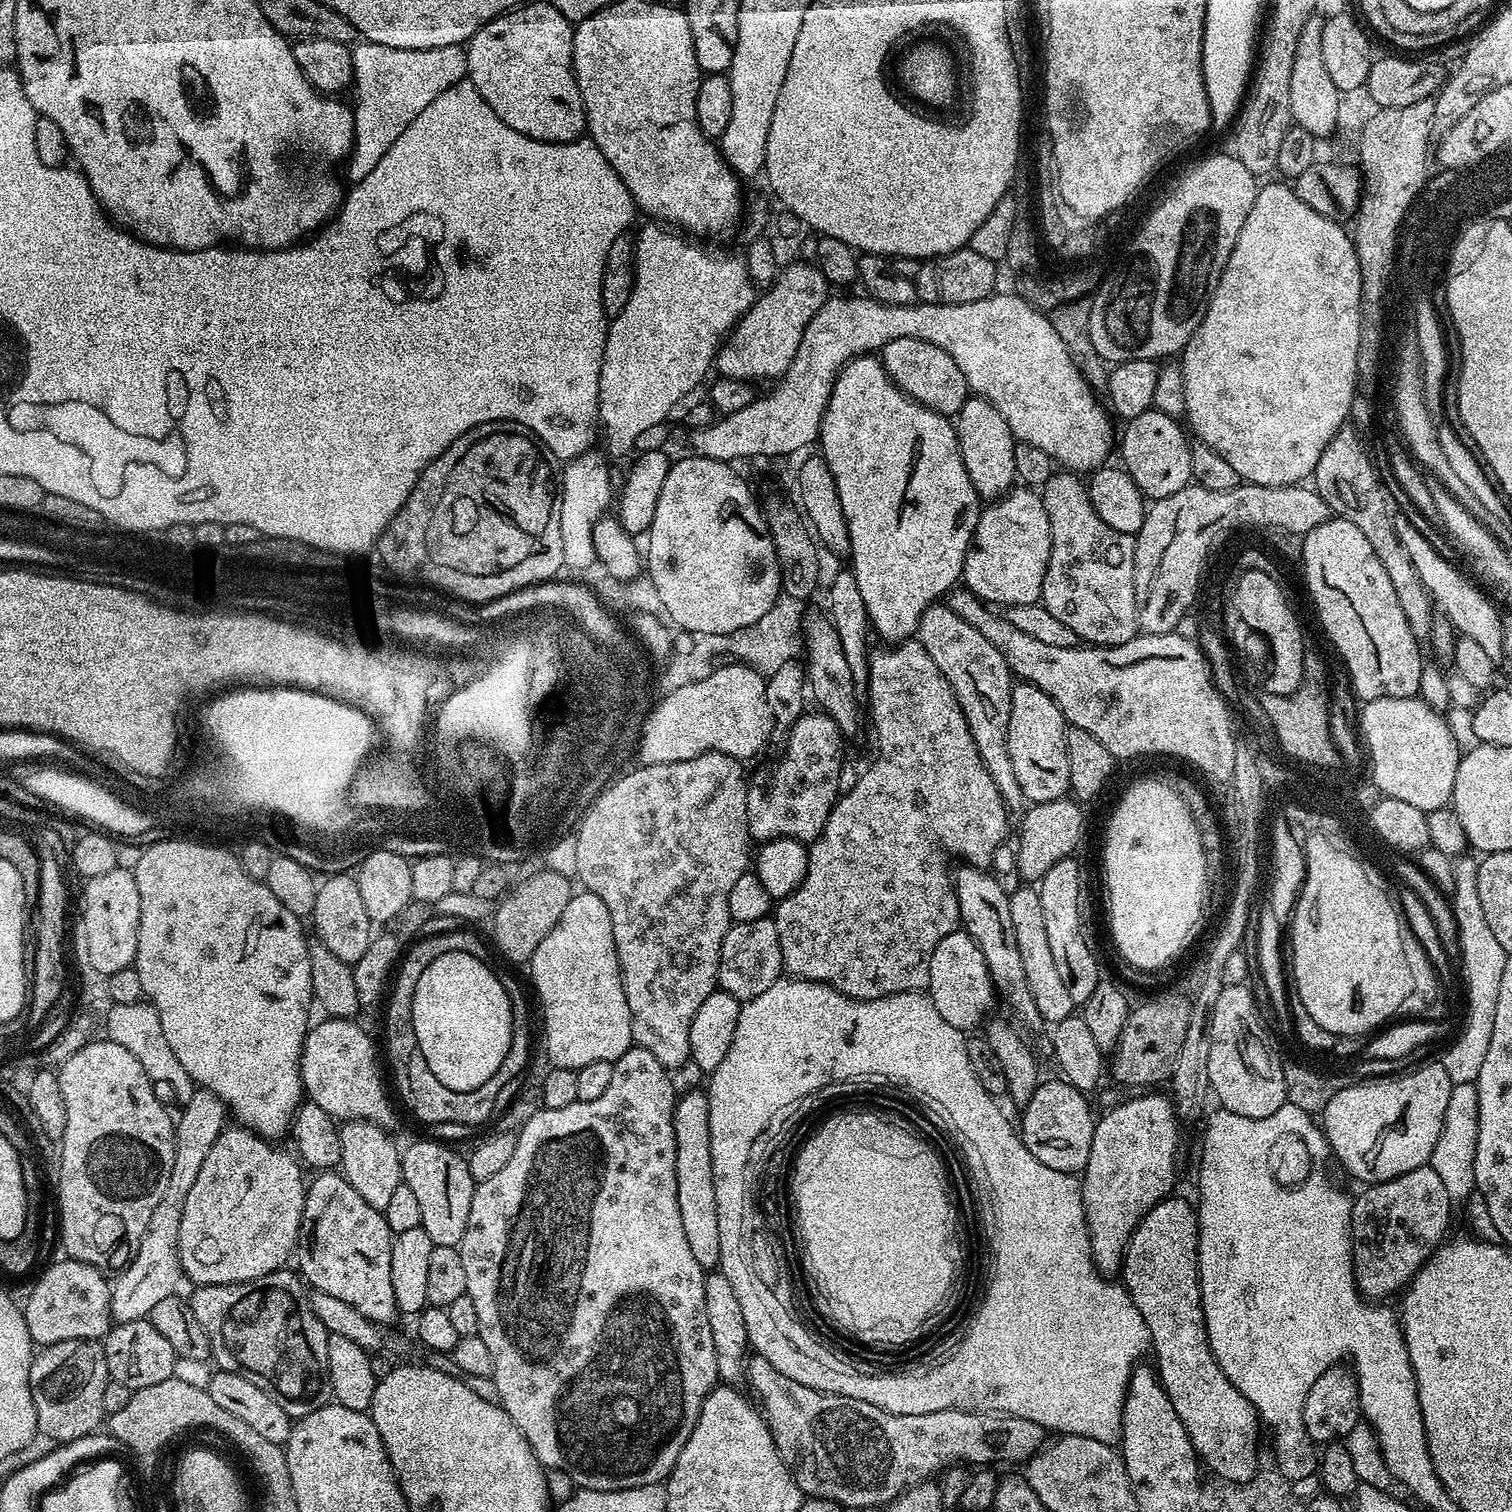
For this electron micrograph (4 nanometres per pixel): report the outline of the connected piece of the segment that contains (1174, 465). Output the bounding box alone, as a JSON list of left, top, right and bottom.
[1118,410,1193,501]

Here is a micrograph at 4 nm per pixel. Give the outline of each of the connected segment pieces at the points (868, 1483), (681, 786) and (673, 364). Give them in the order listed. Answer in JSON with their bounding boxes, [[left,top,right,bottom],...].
[[745,1355,1046,1509],[575,752,784,1070],[598,222,758,457]]

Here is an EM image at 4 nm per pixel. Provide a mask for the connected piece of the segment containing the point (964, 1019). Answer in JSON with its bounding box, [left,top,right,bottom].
[926,930,998,1030]

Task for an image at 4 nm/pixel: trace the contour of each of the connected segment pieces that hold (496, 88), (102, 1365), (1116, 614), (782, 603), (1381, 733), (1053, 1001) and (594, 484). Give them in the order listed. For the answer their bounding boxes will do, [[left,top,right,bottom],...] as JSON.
[[466,2,586,144],[30,1340,110,1442],[1040,470,1140,642],[658,593,806,695],[1358,696,1462,813],[1008,886,1078,1026],[560,450,614,570]]

